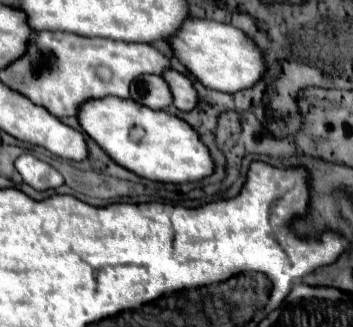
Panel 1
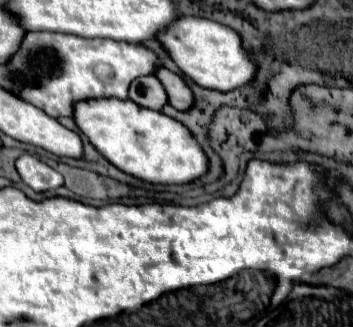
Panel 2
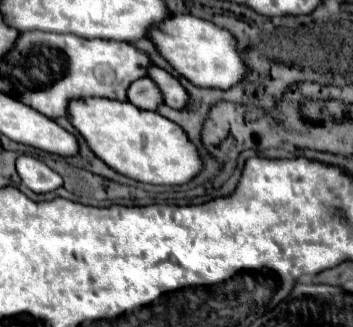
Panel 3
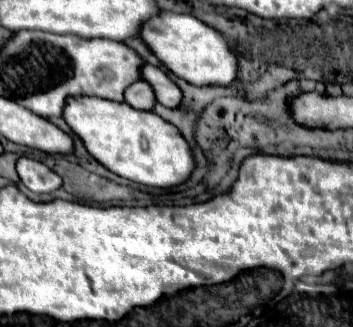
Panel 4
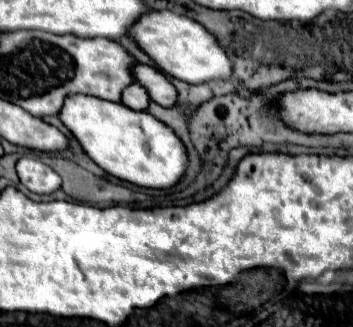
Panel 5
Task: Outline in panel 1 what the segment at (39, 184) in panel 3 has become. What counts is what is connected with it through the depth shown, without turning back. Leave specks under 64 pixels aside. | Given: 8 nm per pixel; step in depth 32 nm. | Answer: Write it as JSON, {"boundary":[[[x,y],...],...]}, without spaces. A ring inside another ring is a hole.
{"boundary":[[[22,154],[16,160],[16,170],[22,174],[24,182],[36,190],[50,190],[64,184],[64,178],[56,168],[30,154]]]}

